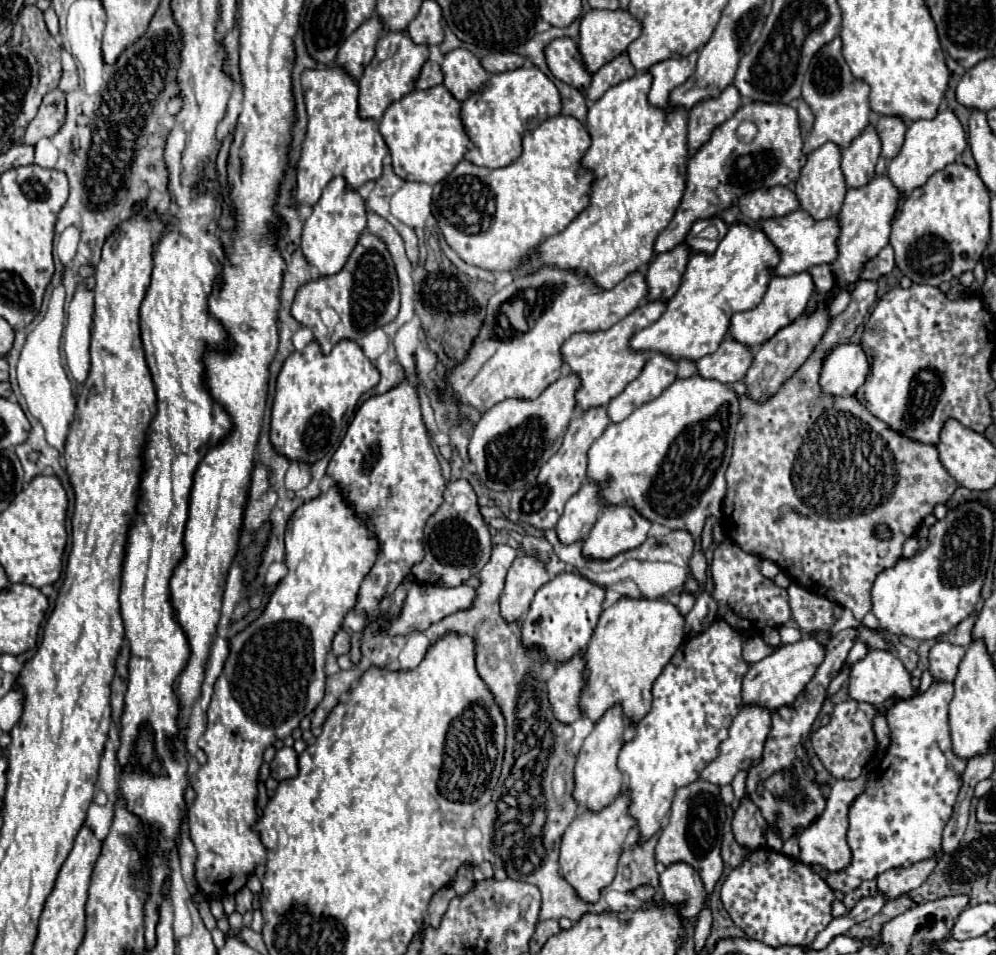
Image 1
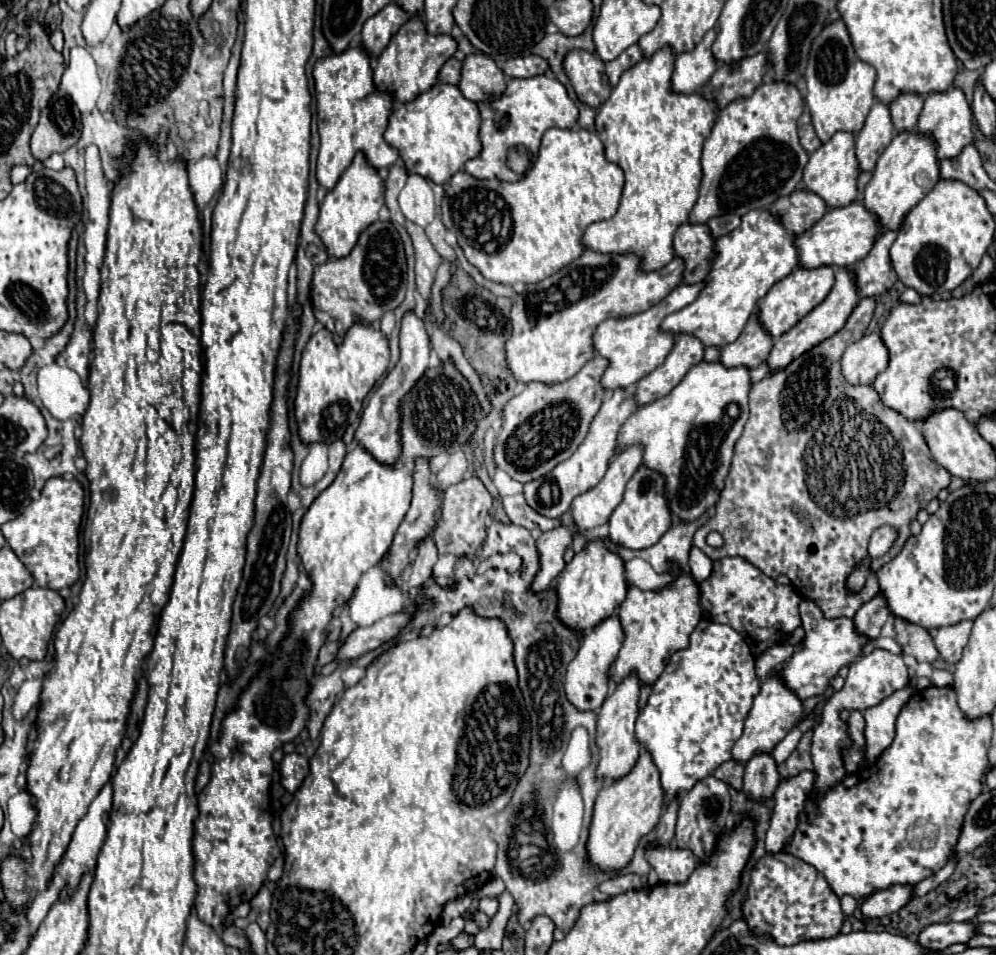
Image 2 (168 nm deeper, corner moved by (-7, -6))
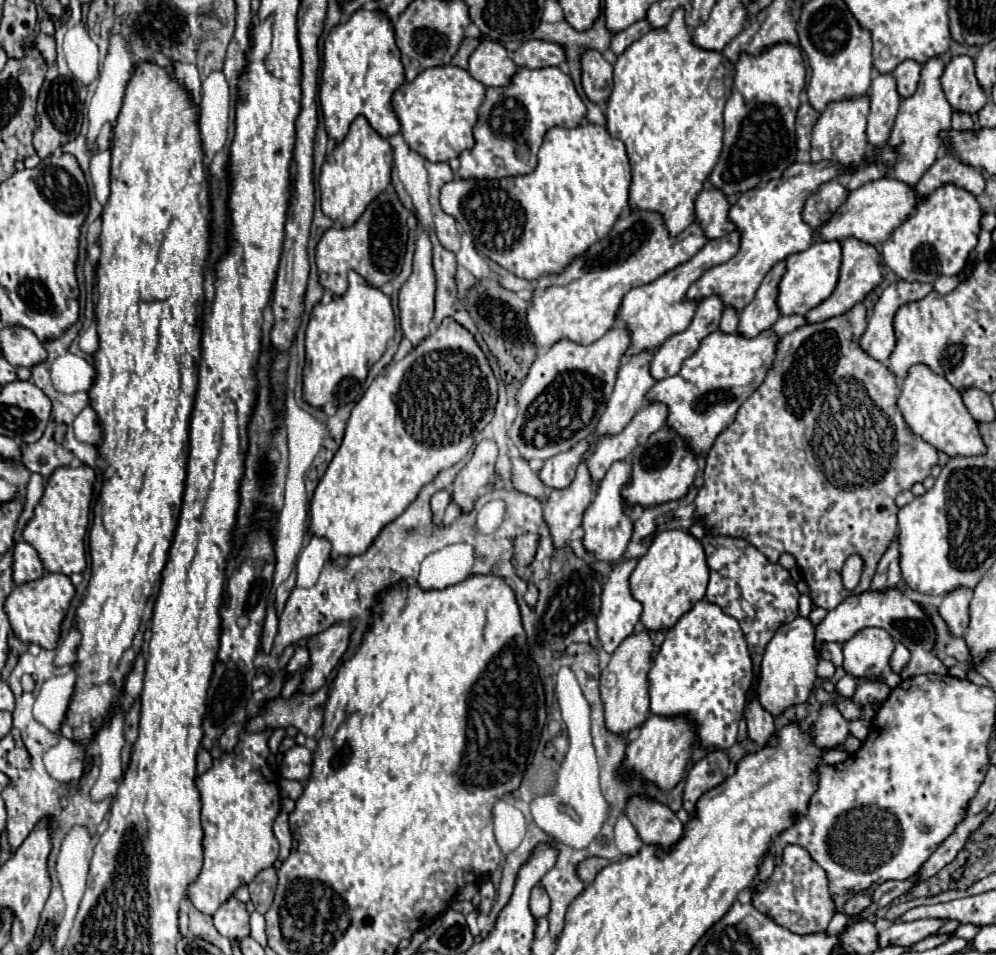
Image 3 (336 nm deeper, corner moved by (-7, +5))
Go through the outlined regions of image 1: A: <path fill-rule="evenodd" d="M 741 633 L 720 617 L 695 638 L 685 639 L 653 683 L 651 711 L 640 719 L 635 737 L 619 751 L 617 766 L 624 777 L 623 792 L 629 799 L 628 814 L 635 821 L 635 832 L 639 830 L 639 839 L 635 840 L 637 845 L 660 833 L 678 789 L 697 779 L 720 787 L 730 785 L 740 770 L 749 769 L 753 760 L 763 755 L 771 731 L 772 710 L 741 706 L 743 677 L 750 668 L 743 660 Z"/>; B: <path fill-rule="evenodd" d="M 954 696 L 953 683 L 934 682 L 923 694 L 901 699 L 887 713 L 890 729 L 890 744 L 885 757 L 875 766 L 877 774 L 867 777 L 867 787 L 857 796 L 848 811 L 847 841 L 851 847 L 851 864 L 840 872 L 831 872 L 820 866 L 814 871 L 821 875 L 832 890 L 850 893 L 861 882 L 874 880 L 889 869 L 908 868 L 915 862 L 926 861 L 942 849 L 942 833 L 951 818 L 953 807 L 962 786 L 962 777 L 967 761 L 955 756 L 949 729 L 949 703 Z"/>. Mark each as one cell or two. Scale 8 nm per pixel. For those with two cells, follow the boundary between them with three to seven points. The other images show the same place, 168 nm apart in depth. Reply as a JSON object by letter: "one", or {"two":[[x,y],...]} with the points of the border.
{"A":{"two":[[742,707],[733,716],[727,735],[718,746],[718,753],[699,773],[699,778]]},"B":"one"}

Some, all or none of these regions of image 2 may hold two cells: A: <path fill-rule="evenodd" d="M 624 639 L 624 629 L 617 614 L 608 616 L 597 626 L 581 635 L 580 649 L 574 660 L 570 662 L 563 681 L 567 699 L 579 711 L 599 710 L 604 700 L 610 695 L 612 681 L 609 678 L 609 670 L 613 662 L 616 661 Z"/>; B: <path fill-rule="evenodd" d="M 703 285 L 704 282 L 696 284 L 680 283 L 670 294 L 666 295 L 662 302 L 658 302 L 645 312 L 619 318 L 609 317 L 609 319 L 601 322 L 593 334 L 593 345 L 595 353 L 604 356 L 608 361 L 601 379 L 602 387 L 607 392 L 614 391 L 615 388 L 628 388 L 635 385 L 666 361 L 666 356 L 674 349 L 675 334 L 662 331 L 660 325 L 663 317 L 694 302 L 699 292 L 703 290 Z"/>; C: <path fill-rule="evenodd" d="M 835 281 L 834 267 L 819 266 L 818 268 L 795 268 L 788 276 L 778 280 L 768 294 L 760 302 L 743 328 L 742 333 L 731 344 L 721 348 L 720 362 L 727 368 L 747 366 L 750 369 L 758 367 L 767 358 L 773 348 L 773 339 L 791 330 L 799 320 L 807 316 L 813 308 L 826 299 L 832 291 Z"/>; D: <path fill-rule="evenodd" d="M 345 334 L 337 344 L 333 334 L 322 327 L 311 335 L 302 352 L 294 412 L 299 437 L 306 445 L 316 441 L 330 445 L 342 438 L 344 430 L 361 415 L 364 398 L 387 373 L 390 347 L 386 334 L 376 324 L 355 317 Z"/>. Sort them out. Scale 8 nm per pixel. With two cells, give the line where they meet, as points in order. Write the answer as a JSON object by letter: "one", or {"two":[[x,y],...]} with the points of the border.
{"A":"one","B":"one","C":{"two":[[757,311],[756,313],[761,323],[773,338]]},"D":"one"}

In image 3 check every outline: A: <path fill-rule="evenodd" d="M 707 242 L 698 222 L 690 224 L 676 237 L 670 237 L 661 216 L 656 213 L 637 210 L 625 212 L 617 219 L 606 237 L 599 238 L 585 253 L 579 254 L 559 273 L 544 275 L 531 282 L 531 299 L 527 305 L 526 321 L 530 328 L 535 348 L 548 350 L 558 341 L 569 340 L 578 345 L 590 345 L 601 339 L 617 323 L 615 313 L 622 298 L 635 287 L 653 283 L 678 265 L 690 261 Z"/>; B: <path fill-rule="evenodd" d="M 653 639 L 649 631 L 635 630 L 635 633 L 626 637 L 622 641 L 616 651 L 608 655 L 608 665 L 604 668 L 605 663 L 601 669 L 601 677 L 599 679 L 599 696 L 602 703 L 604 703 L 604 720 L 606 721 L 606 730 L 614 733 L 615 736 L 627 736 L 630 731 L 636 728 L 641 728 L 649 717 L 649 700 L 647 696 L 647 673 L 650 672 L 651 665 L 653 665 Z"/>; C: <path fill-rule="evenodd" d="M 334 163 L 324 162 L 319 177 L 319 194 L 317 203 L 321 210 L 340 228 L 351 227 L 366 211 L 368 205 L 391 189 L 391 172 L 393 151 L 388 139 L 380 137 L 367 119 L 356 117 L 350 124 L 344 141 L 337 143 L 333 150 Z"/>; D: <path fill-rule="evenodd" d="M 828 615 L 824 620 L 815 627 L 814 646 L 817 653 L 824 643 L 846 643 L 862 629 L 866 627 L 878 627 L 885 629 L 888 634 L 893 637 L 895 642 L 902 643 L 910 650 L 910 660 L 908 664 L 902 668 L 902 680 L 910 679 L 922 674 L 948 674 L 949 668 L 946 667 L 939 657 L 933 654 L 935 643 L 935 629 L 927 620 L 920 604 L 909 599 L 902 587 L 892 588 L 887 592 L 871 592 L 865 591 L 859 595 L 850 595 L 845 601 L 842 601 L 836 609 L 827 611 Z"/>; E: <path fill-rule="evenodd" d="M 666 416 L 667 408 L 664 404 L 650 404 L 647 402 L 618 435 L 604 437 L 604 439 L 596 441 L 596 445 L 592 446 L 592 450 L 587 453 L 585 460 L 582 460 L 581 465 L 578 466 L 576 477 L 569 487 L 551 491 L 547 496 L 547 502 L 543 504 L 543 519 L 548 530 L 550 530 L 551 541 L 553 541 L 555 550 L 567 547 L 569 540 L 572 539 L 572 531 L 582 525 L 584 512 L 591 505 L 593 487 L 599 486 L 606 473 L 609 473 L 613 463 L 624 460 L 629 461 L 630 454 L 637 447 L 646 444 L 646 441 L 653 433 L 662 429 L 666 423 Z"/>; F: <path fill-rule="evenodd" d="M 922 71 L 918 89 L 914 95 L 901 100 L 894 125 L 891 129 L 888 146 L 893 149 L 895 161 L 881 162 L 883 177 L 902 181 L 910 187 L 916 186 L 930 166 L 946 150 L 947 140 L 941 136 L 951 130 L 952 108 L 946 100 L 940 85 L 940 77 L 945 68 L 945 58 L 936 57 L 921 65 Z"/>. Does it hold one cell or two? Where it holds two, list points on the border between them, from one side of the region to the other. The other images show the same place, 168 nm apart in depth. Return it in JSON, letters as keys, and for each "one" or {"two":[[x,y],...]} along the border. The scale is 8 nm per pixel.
{"A":"one","B":"one","C":"one","D":"one","E":{"two":[[595,445],[586,460],[586,468],[592,487]]},"F":"one"}

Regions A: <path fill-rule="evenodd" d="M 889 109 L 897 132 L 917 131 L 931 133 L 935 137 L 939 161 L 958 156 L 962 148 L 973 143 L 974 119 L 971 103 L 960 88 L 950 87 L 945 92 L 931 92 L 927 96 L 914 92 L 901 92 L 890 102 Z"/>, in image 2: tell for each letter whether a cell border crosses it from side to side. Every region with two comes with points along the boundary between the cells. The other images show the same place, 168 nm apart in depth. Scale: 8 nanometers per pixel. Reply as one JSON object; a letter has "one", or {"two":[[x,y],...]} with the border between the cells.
{"A":{"two":[[926,96],[923,99],[915,130]]}}

